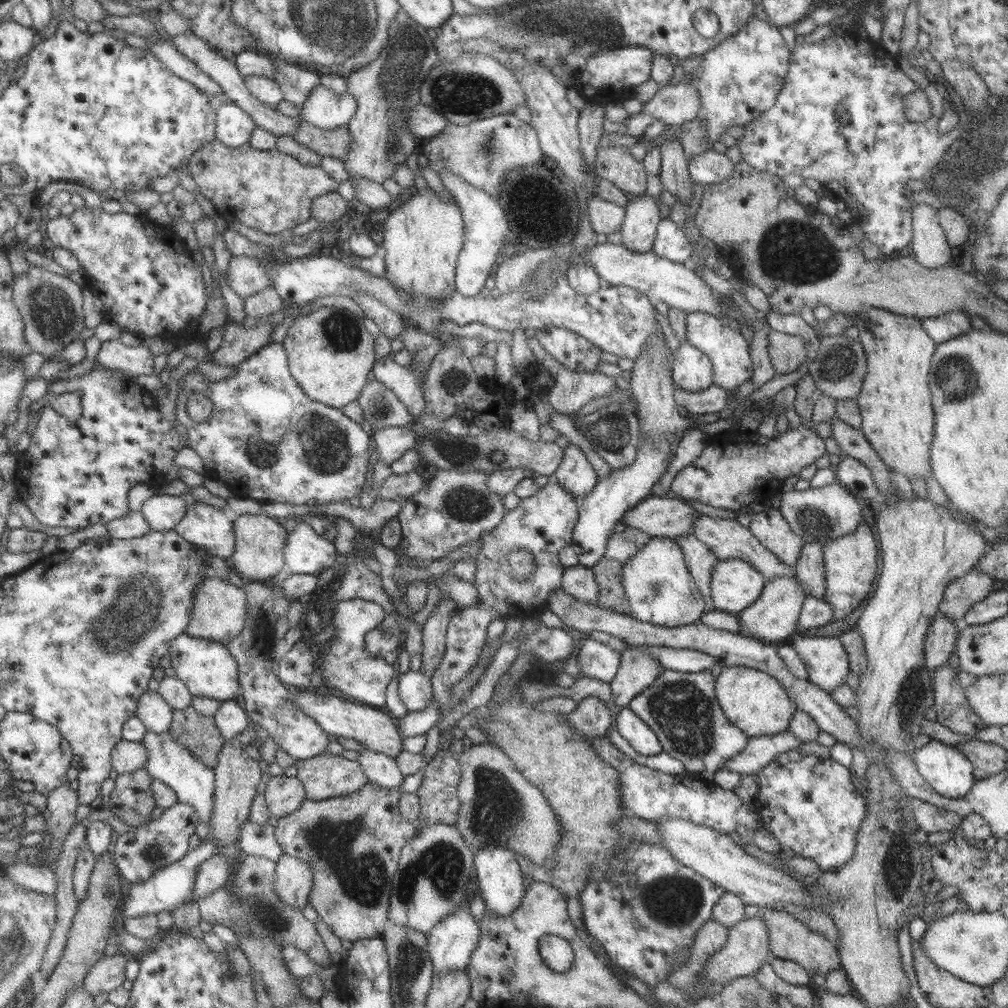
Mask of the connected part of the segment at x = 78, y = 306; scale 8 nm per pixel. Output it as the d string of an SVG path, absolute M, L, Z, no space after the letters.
M29 264L29 270L13 278L12 296L23 322L24 342L29 351L47 358L73 342L83 326L82 290L65 276L58 276L39 266Z

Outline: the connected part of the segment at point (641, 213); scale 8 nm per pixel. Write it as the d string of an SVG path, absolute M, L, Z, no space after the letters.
M636 195L627 201L619 230L621 246L637 254L652 251L656 224L661 219L659 205L653 197Z

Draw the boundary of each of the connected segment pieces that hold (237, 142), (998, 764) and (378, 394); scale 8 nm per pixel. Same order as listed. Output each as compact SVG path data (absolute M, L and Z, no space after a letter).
M221 99L215 105L216 139L229 148L248 144L256 124L251 117L229 99Z
M979 740L963 741L953 745L973 766L974 781L991 777L1006 769L1007 752L995 744Z
M369 380L358 394L355 402L361 408L361 416L372 427L371 430L413 422L413 416L403 402L381 382Z

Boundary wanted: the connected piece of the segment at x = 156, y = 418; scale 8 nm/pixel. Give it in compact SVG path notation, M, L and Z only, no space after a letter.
M91 367L91 370L89 370L87 374L83 374L83 376L69 378L69 380L57 380L56 382L47 385L46 392L51 395L67 393L78 394L81 401L82 413L79 420L67 421L66 418L57 414L57 412L52 408L49 408L49 406L42 406L39 410L37 424L35 428L29 432L29 447L21 454L13 482L14 489L16 490L15 498L27 506L38 523L51 528L64 527L75 530L81 530L97 523L105 525L107 522L115 520L115 518L123 518L123 516L126 516L129 512L126 503L126 494L131 486L135 486L136 484L146 484L152 488L157 488L158 486L170 483L171 480L180 478L179 468L173 464L173 459L175 454L177 454L177 451L185 446L185 442L173 428L172 422L167 421L161 415L156 399L149 394L149 392L145 392L145 390L135 382L135 378L135 376L125 374L125 372L121 372L121 370L109 369L109 374L107 374L107 372L103 372L103 370L97 370L96 367Z

